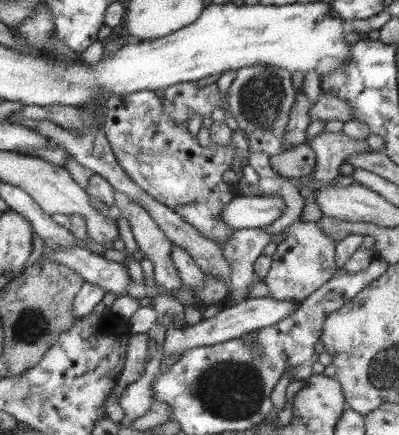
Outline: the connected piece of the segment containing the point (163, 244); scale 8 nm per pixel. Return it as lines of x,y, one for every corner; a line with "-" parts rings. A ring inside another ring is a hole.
114,190
114,210
118,216
128,220
138,248
142,250
144,258
148,258
152,262
152,278
154,278
156,286
162,290
180,292
182,290
180,286
184,282
180,280
178,270
170,256
172,242
164,236
164,232
160,232
160,228
154,224
150,214
118,190

